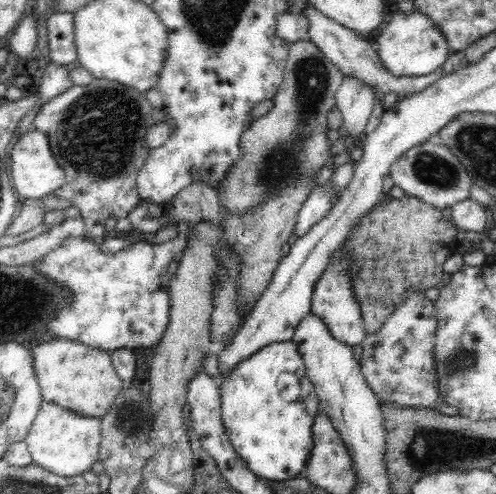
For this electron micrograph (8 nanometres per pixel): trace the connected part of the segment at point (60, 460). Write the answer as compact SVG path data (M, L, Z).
M43 401L24 442L34 464L58 476L70 478L90 471L92 464L98 460L101 444L100 422L94 416L81 416Z

